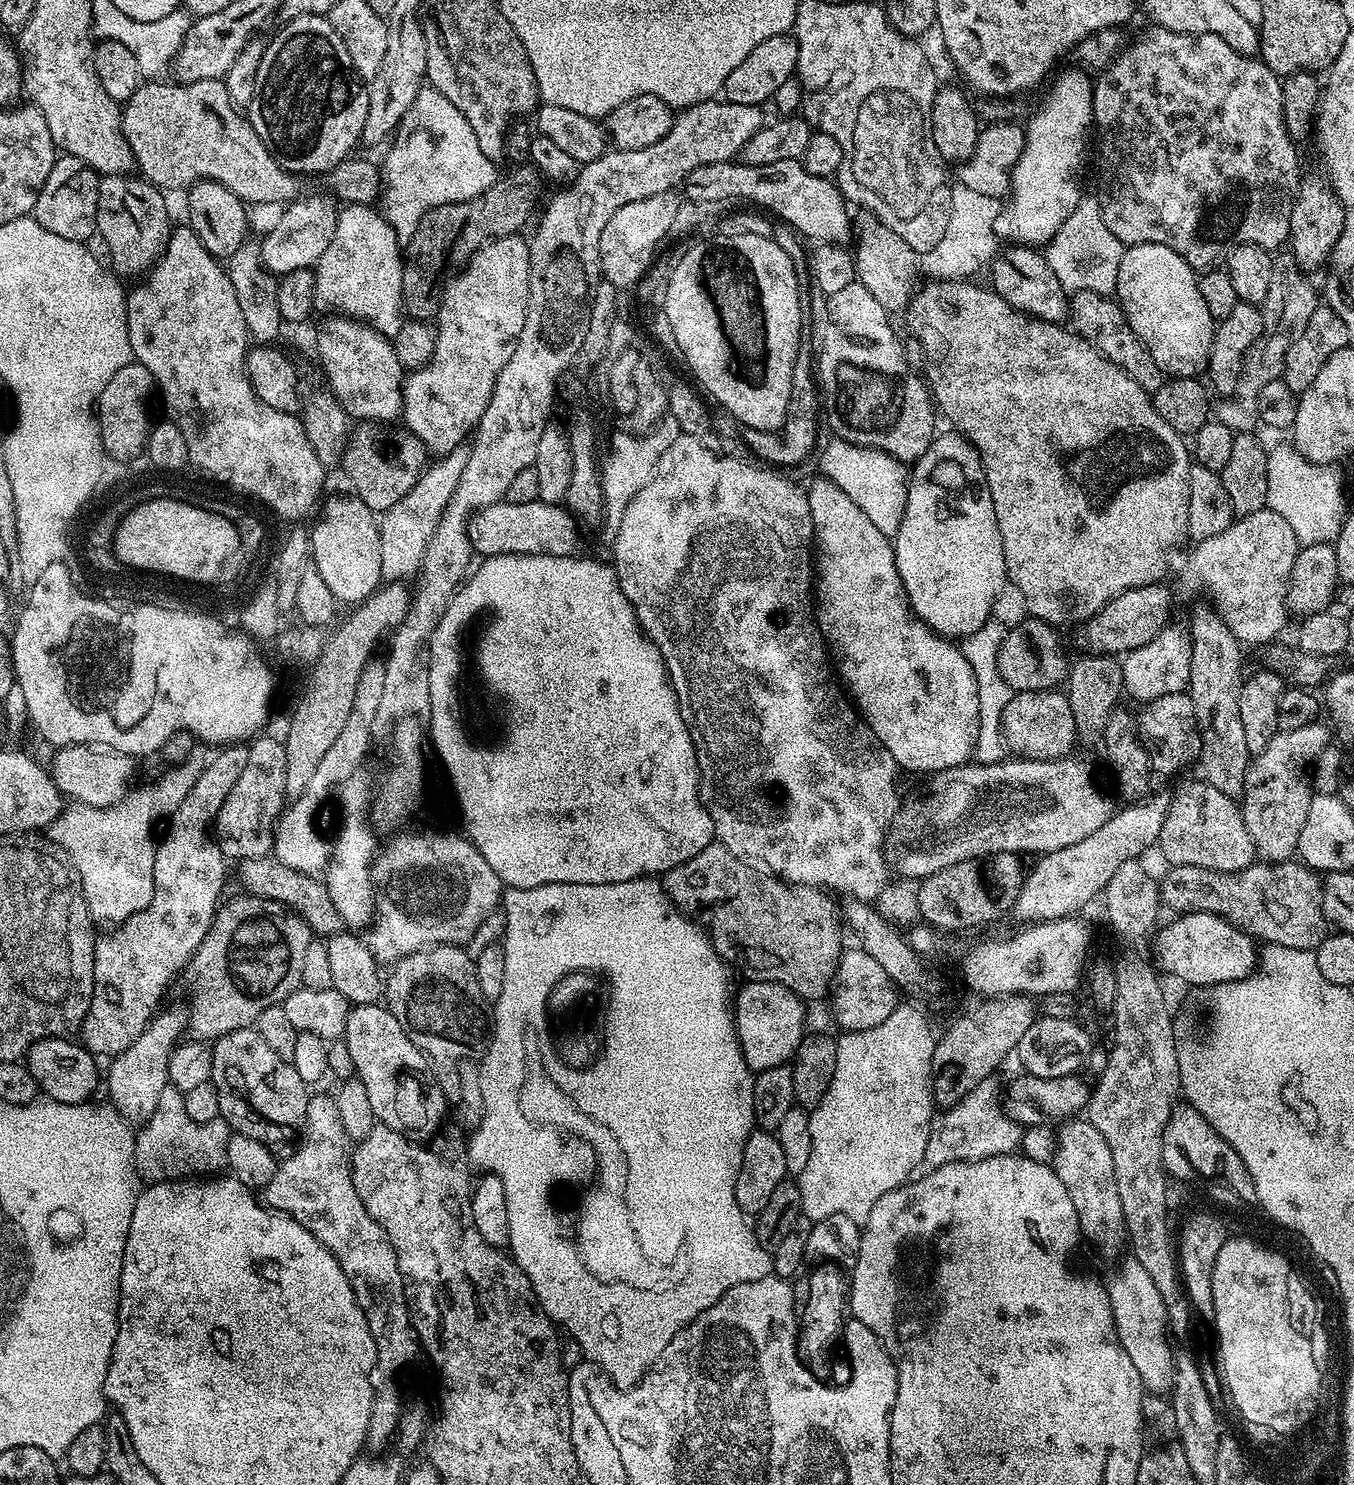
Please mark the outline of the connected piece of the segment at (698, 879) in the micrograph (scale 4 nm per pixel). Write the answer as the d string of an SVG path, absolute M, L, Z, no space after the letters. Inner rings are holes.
M719 842L706 846L706 850L694 858L663 873L662 883L664 893L677 912L692 914L696 900L708 904L706 935L724 963L736 972L740 971L744 978L786 986L805 1002L820 1000L824 995L829 995L842 951L842 916L839 911L836 913L836 904L832 901L835 899L827 891L811 888L809 884L790 884L771 874L762 874L759 867L730 854L730 850L726 850L726 846Z

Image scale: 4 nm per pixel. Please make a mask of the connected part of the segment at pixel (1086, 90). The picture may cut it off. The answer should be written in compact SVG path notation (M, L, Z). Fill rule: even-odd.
M1068 72L1056 80L1044 106L1026 124L1024 152L1013 172L1010 199L996 220L997 237L1020 246L1044 246L1082 199L1076 175L1084 164L1084 135L1093 127L1092 90L1094 84L1078 72Z

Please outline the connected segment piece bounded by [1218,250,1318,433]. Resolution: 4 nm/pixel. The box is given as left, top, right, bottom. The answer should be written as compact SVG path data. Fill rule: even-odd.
M1280 250L1273 255L1270 270L1270 294L1265 298L1262 308L1265 313L1270 314L1271 323L1272 320L1276 323L1276 332L1269 331L1261 339L1258 351L1255 353L1257 362L1264 367L1260 376L1252 370L1245 371L1236 395L1225 399L1223 401L1224 409L1218 412L1218 419L1227 428L1232 429L1233 433L1253 431L1254 426L1248 419L1256 416L1256 395L1262 390L1264 381L1271 380L1274 376L1274 372L1268 368L1279 369L1283 365L1286 350L1290 350L1292 341L1298 338L1298 334L1302 334L1302 330L1306 330L1306 322L1310 322L1310 314L1314 314L1318 303L1318 288L1317 285L1315 288L1304 276L1307 276L1305 269L1297 264L1291 251Z

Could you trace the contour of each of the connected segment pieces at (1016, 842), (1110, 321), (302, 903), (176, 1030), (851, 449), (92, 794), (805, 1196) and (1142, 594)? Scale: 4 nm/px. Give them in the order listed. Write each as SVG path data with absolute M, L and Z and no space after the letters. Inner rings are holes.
M1005 758L998 764L978 764L969 762L960 765L959 768L947 768L941 772L935 773L931 777L932 780L928 784L928 793L920 796L917 800L912 800L903 805L897 811L896 819L892 821L889 834L886 838L886 848L890 853L891 863L900 871L899 875L904 878L923 878L934 874L944 867L953 866L958 862L966 862L967 860L978 859L980 857L991 857L998 855L999 852L1010 852L1015 854L1023 854L1022 852L1036 852L1035 854L1043 854L1045 852L1053 852L1054 850L1062 850L1066 846L1074 846L1076 842L1082 842L1084 838L1090 838L1090 834L1094 834L1096 830L1106 826L1106 822L1112 817L1114 805L1108 796L1100 793L1100 788L1096 785L1096 780L1092 777L1092 768L1084 760L1076 760L1077 758L1065 758L1062 760L1026 760L1023 758Z
M1094 290L1071 293L1068 316L1070 321L1072 320L1071 331L1085 340L1091 348L1100 351L1111 364L1118 366L1130 378L1134 378L1134 382L1138 382L1142 390L1151 394L1164 385L1166 373L1157 366L1154 358L1150 358L1150 350L1146 350L1138 334L1134 334L1126 314L1112 296L1104 296Z
M271 855L263 856L257 860L245 860L241 865L244 872L244 884L249 893L254 896L263 896L266 900L273 900L284 905L285 908L301 916L307 922L317 937L327 938L341 931L342 921L334 898L330 898L328 885L323 879L307 876L296 870L284 866Z
M157 1011L152 1020L146 1026L146 1030L142 1030L142 1034L138 1034L138 1038L134 1038L134 1042L130 1042L130 1046L126 1046L126 1050L122 1050L116 1056L111 1057L109 1068L106 1068L106 1088L108 1084L108 1092L111 1103L119 1109L126 1118L137 1116L137 1121L143 1122L147 1120L150 1114L154 1114L154 1106L158 1106L158 1098L162 1094L162 1090L167 1086L168 1067L170 1066L170 1058L176 1045L181 1043L180 1036L190 1024L190 1016L184 1012L164 1012Z
M839 438L824 448L820 456L820 468L823 479L829 480L882 530L886 537L895 537L906 510L906 498L910 483L910 472L901 461L895 460L890 454L879 452L873 448L860 448L857 444L848 444Z
M69 744L57 752L50 763L50 775L69 801L105 808L130 791L134 760L124 752L95 744Z
M901 1003L883 1018L872 1022L870 1030L861 1032L844 1032L836 1040L836 1061L834 1062L834 1078L830 1078L830 1090L822 1094L822 1102L808 1112L810 1118L810 1159L806 1162L806 1170L798 1178L800 1193L802 1194L802 1206L800 1207L802 1215L819 1222L830 1218L834 1214L846 1214L855 1224L864 1225L870 1218L870 1210L874 1210L874 1202L886 1194L890 1194L902 1184L909 1183L912 1171L916 1167L924 1164L924 1151L928 1145L928 1136L932 1133L934 1127L934 1105L932 1098L932 1055L937 1037L932 1036L932 1028L928 1025L928 1020L911 1003Z
M1167 583L1147 584L1126 590L1106 602L1101 612L1090 621L1092 627L1091 646L1097 653L1127 654L1138 646L1146 646L1161 630L1169 627L1168 615L1172 612L1172 592Z

